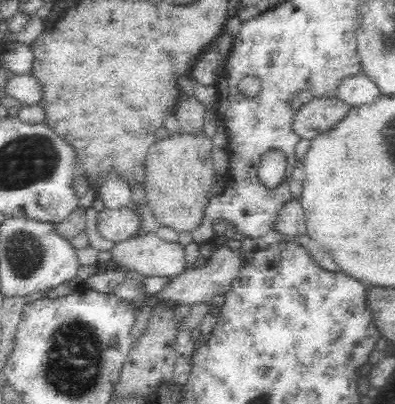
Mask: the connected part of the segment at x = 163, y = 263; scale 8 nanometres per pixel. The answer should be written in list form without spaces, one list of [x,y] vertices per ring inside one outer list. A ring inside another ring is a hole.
[[[153,232],[119,241],[111,252],[122,268],[128,267],[142,275],[175,276],[187,266],[185,246],[179,241],[163,240]]]

